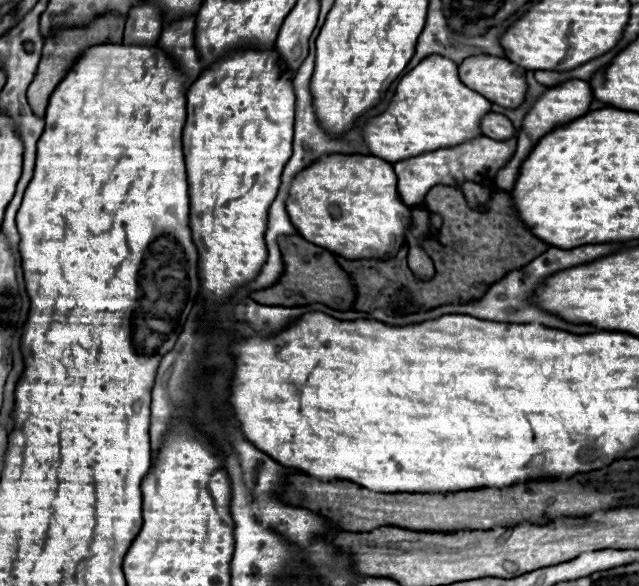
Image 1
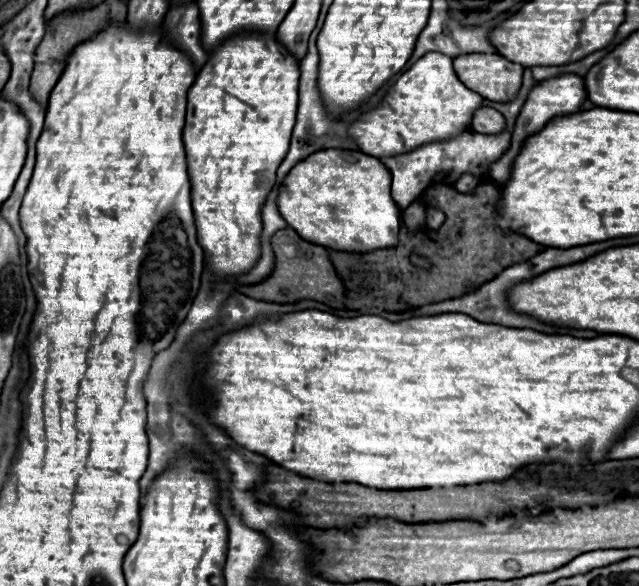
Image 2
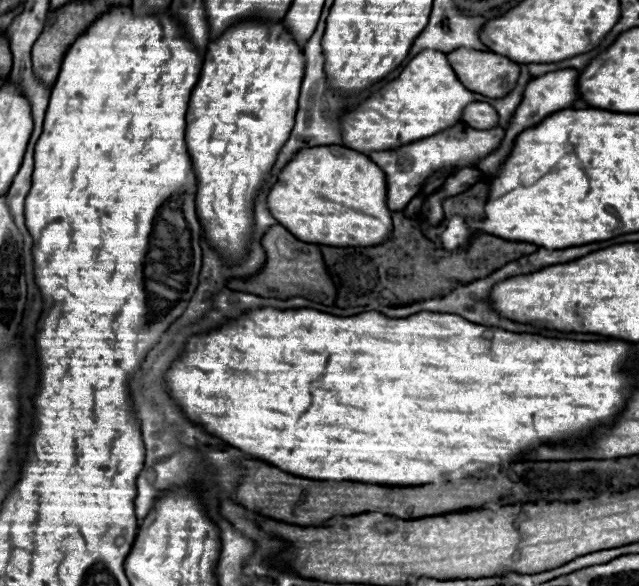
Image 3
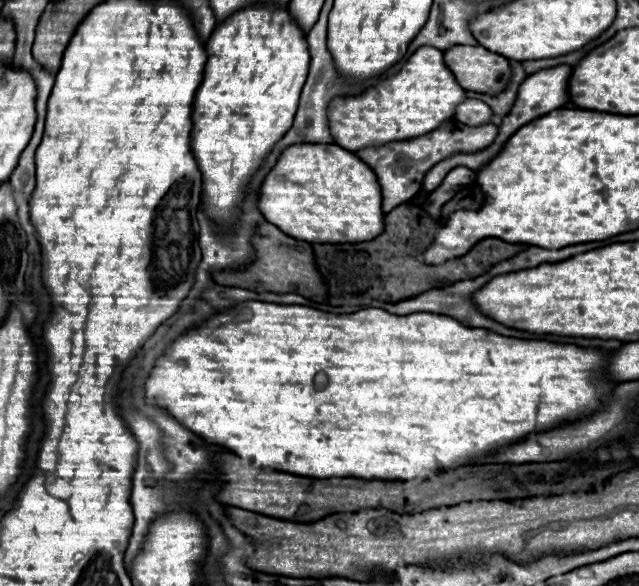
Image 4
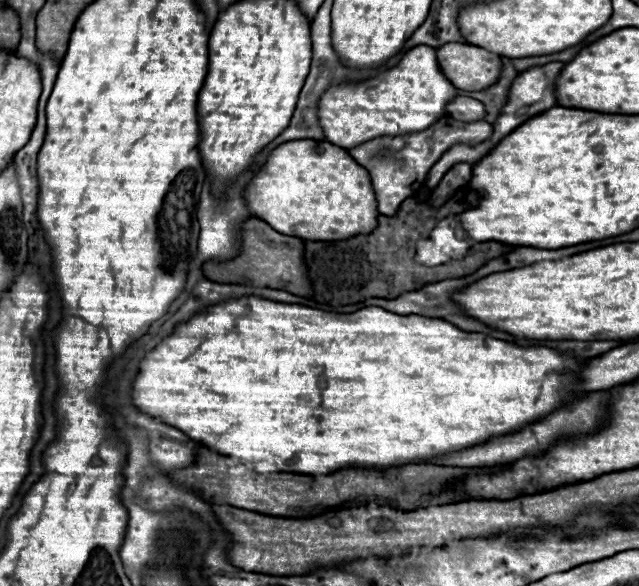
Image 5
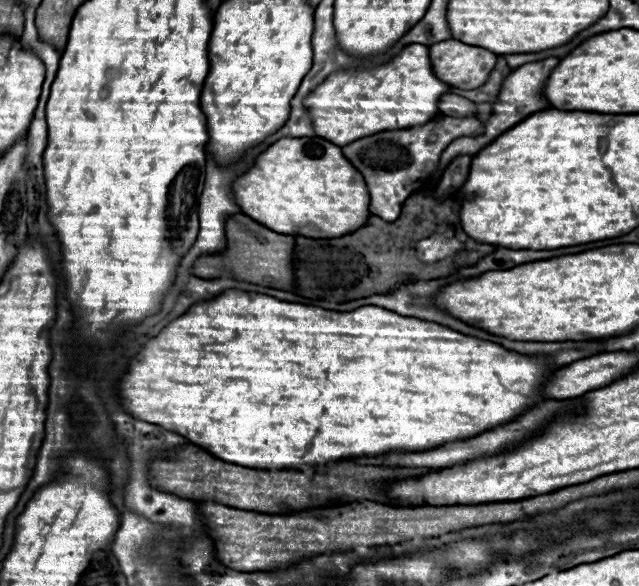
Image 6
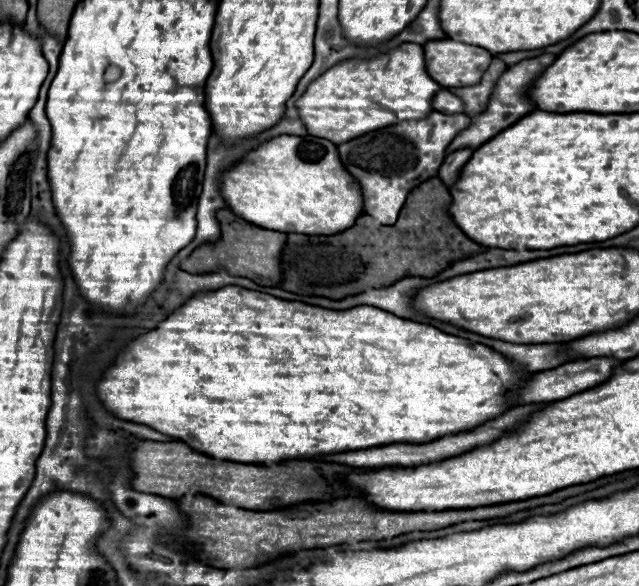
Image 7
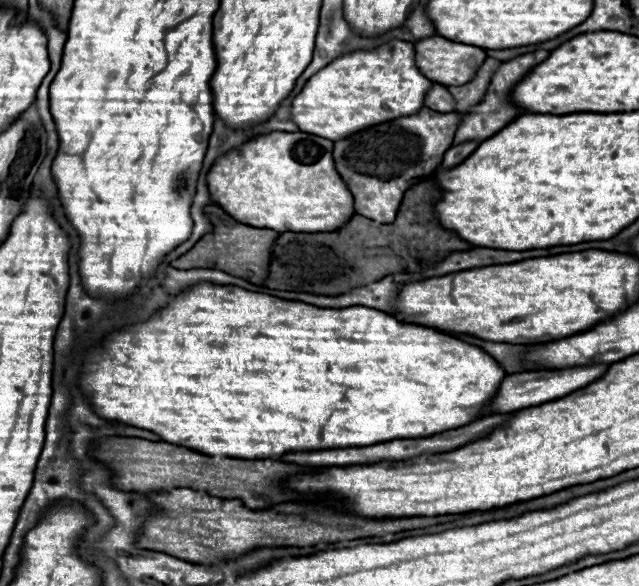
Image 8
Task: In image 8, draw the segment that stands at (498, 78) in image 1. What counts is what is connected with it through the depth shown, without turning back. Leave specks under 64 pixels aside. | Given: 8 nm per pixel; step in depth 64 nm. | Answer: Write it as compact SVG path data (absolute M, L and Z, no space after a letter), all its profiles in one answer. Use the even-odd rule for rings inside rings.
M436 36L436 38L426 38L424 42L416 42L416 58L420 72L432 82L438 82L442 86L462 86L476 76L478 68L486 60L486 52L476 46L468 46Z

